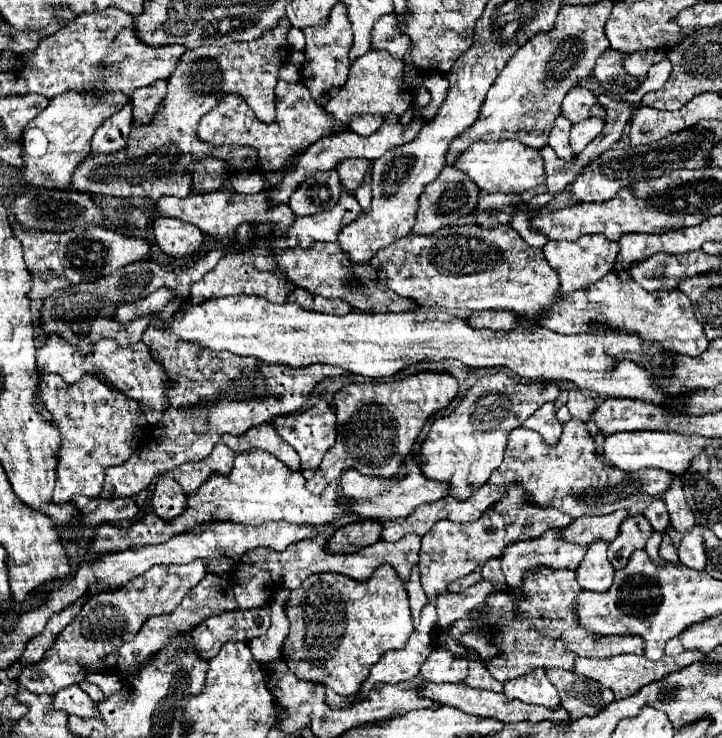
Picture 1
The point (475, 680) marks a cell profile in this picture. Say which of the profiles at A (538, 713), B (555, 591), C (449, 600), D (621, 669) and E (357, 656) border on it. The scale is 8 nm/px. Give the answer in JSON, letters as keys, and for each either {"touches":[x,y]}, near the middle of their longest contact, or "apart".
{"A":{"touches":[481,687]},"B":{"touches":[491,674]},"C":"apart","D":"apart","E":"apart"}

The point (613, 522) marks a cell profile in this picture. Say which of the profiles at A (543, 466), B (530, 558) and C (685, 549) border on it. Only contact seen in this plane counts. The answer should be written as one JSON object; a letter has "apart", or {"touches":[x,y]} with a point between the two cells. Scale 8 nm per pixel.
{"A":{"touches":[602,514]},"B":{"touches":[569,542]},"C":"apart"}

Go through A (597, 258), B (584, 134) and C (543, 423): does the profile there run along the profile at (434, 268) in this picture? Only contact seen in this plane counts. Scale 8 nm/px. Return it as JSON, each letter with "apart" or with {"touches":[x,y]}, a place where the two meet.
{"A":{"touches":[559,277]},"B":"apart","C":"apart"}

